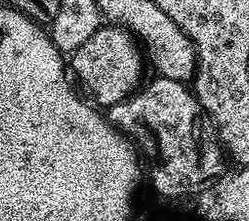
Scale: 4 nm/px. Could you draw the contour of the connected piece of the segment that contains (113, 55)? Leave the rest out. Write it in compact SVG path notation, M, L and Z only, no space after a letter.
M110 23L100 27L69 57L69 69L74 80L78 84L80 81L92 93L90 96L94 104L99 107L116 105L139 89L144 80L143 65L145 69L145 53L138 40L132 37L123 26Z

